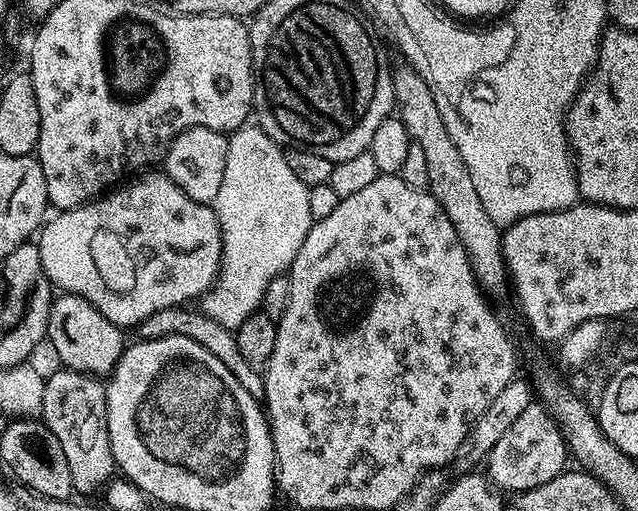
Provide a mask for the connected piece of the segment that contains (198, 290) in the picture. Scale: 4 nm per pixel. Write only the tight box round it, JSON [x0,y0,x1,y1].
[37,172,223,328]

